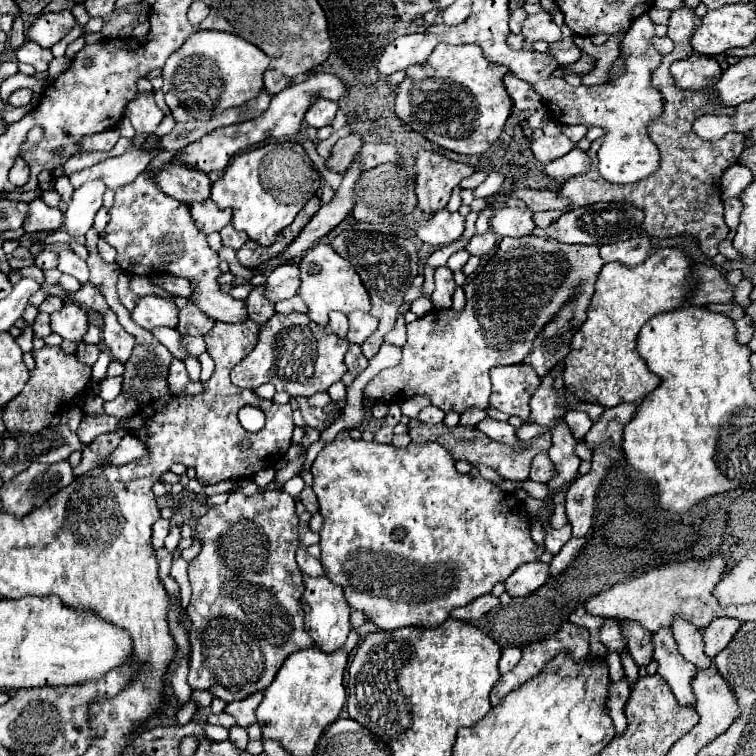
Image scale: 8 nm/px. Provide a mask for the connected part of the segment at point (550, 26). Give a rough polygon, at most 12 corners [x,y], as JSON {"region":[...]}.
{"region":[[551,14],[527,16],[523,36],[527,42],[555,44],[561,28]]}

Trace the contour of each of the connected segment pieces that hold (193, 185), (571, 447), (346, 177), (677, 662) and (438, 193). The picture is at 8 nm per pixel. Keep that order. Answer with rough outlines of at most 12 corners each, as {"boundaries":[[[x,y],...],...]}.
{"boundaries":[[[161,152],[149,166],[167,196],[185,204],[207,200],[209,176]],[[559,418],[551,426],[547,452],[557,468],[549,482],[561,492],[577,478],[577,440]],[[361,166],[343,174],[329,204],[311,218],[283,252],[293,260],[323,240],[353,206]],[[673,632],[653,636],[659,674],[679,706],[695,706],[697,670],[679,654]],[[419,152],[417,198],[433,216],[473,168],[437,152]]]}

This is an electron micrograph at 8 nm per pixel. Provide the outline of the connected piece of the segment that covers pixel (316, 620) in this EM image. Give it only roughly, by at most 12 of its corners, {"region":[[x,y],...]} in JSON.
{"region":[[325,576],[305,578],[307,634],[327,654],[353,628],[349,604]]}

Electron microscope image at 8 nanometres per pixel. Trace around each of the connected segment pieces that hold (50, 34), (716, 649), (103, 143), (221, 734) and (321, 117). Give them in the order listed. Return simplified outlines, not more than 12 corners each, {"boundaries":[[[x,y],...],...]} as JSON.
{"boundaries":[[[69,10],[37,16],[27,38],[51,48],[75,18]],[[715,618],[703,632],[715,658],[741,628],[737,618]],[[107,128],[81,142],[81,150],[109,152],[119,140],[117,128]],[[206,724],[205,736],[214,742],[229,739],[229,730]],[[317,100],[305,114],[311,128],[323,128],[333,122],[337,104]]]}

